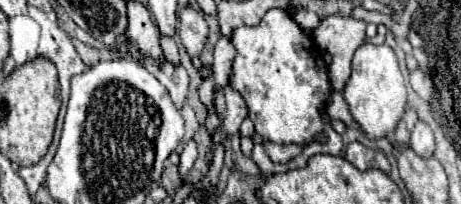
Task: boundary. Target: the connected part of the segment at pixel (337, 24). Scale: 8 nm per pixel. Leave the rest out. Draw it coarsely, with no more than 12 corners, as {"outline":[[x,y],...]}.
{"outline":[[324,17],[314,43],[332,55],[334,91],[344,91],[350,63],[364,43],[366,23]]}

